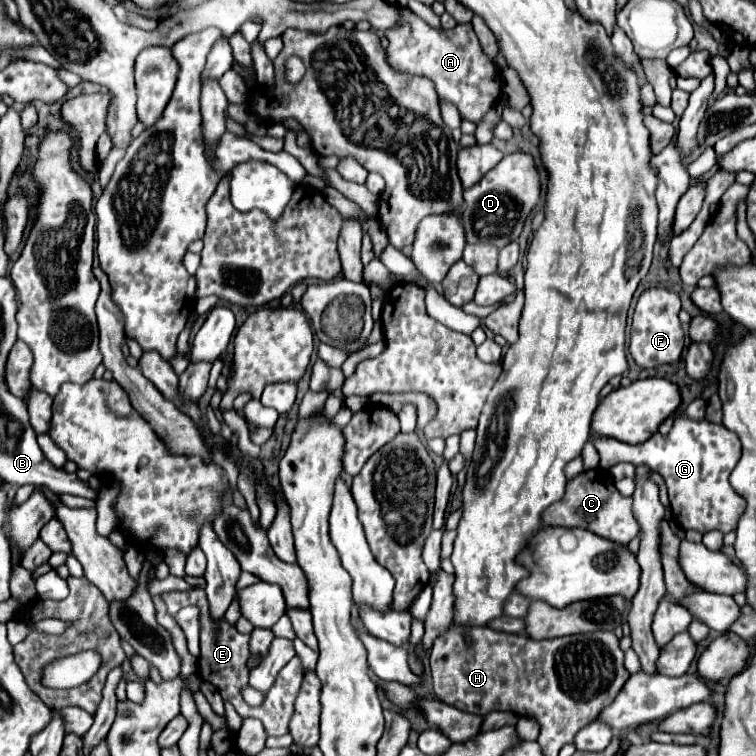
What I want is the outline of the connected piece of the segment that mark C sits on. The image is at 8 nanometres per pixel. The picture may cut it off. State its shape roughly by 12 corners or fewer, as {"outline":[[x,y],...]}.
{"outline":[[585,470],[543,524],[585,528],[621,546],[639,534],[631,498]]}

